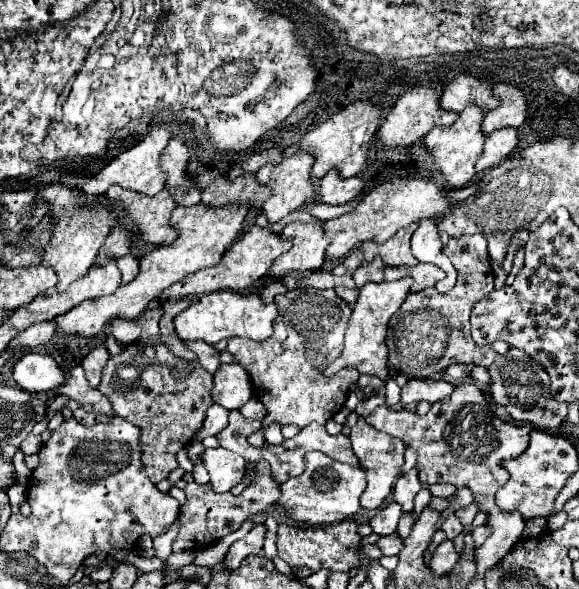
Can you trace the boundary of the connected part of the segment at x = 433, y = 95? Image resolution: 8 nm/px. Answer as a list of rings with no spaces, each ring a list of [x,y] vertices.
[[[422,83],[422,85],[410,87],[406,95],[402,95],[394,105],[394,109],[386,115],[382,127],[376,133],[376,143],[382,149],[402,149],[402,147],[414,145],[418,139],[428,135],[434,127],[450,127],[458,119],[458,115],[438,109],[440,95],[442,95],[442,89],[438,83]]]

